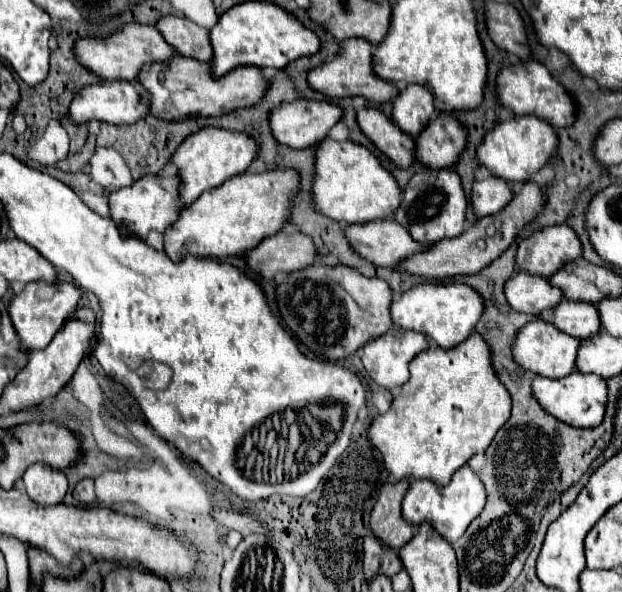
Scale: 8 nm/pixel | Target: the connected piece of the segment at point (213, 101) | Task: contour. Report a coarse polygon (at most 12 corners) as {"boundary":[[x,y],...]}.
{"boundary":[[174,54],[138,74],[160,120],[220,116],[260,102],[254,66],[212,78]]}

